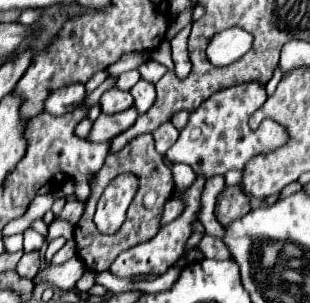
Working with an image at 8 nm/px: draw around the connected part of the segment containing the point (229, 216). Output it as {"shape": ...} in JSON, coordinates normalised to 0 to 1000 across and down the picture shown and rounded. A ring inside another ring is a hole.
{"shape":[[[726,614],[694,673],[694,713],[719,746],[732,746],[745,726],[784,713],[803,693],[803,653],[777,614]]]}

